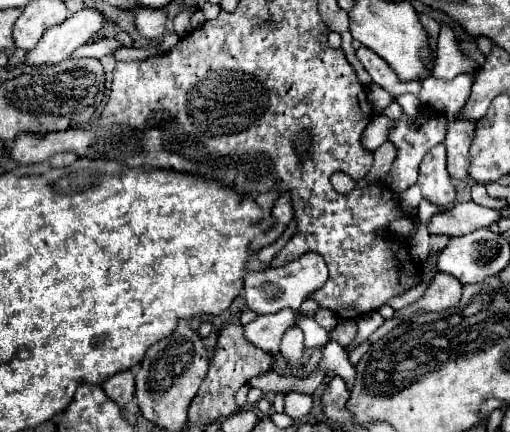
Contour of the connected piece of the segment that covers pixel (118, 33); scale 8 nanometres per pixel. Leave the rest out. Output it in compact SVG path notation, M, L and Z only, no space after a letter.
M104 19L106 23L104 23L104 29L100 31L100 33L96 33L94 35L94 41L98 41L98 39L104 39L104 37L116 37L116 39L120 39L126 47L132 43L132 39L128 37L128 33L124 33L112 19Z

